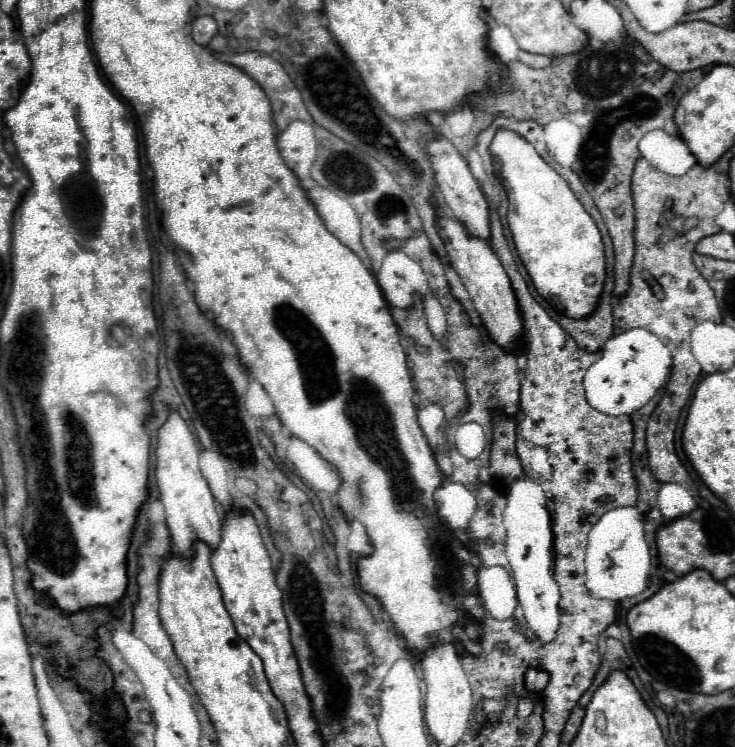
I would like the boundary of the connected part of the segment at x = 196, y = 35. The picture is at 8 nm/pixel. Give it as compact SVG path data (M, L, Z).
M197 17L191 25L191 35L199 45L207 45L215 33L217 33L217 21L213 17Z

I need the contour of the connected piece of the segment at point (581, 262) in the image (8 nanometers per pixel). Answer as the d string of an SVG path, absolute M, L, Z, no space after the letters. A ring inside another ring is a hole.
M499 131L491 153L509 197L507 221L519 259L539 295L571 319L593 315L605 285L605 249L593 217L583 209L567 181L521 135Z

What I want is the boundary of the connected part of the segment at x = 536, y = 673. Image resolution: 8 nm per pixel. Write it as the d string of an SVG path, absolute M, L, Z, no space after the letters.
M529 667L527 673L525 673L525 687L529 691L543 691L545 685L549 681L549 673L543 671L543 669L537 669L537 667Z

